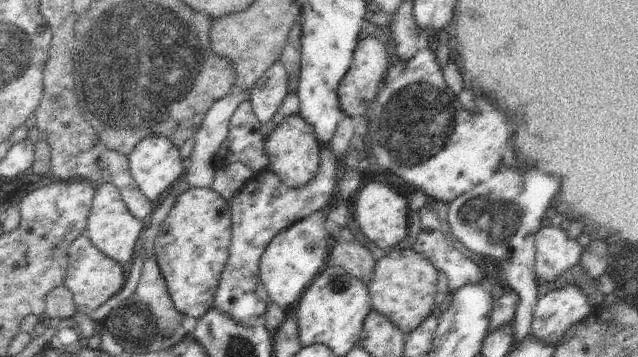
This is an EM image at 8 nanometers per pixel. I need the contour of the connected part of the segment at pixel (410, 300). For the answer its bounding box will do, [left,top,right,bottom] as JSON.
[368,249,438,333]

